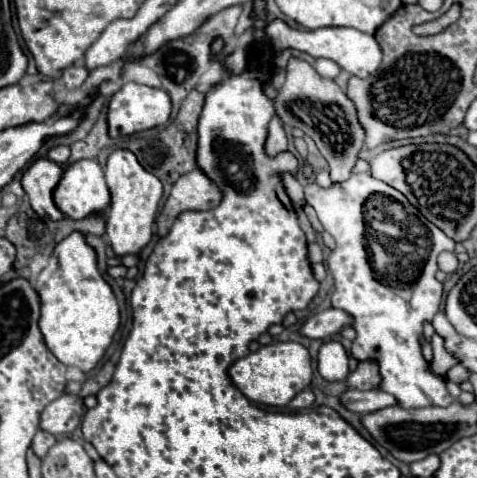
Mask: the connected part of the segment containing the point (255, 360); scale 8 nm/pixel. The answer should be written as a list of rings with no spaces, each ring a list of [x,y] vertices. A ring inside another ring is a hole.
[[[296,341],[270,343],[270,345],[260,347],[258,351],[252,351],[250,355],[238,359],[228,369],[228,375],[232,377],[232,383],[240,389],[240,393],[246,395],[250,401],[272,405],[272,407],[284,407],[300,391],[304,391],[312,381],[310,353],[304,345],[300,345]]]

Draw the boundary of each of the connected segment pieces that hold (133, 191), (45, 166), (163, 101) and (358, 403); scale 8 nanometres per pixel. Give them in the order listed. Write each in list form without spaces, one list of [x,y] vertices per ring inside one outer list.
[[[118,149],[108,157],[104,173],[112,195],[110,207],[106,211],[106,237],[118,257],[138,255],[152,239],[152,225],[162,197],[162,183],[138,163],[134,153],[124,149]]]
[[[46,157],[32,161],[22,175],[20,181],[22,189],[26,191],[32,209],[42,217],[50,217],[50,219],[64,217],[52,201],[52,189],[60,181],[60,175],[62,175],[62,167]]]
[[[124,83],[110,99],[108,103],[108,115],[106,115],[106,123],[108,123],[108,135],[110,137],[124,137],[124,135],[132,135],[144,129],[152,129],[158,125],[168,123],[170,119],[170,97],[164,89],[152,89],[146,85],[138,85],[138,83]]]
[[[350,389],[340,397],[340,401],[342,401],[342,405],[346,405],[350,411],[356,411],[356,413],[374,413],[384,407],[398,405],[396,397],[392,397],[390,393],[384,393],[380,389],[368,389],[368,391]]]

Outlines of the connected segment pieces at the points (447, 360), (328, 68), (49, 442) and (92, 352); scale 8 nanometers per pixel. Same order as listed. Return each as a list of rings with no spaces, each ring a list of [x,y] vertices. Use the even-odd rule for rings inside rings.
[[[434,335],[432,339],[432,349],[434,349],[434,361],[430,363],[430,369],[438,375],[444,375],[456,363],[456,359],[444,349],[444,341],[438,335]]]
[[[316,59],[314,69],[316,69],[322,77],[326,77],[326,79],[334,79],[334,77],[340,73],[340,67],[338,67],[334,61],[330,61],[330,59]]]
[[[42,429],[34,435],[34,441],[32,441],[32,449],[38,457],[44,457],[48,453],[48,449],[56,443],[56,437],[52,433],[44,433]]]
[[[74,231],[56,245],[34,289],[40,297],[38,327],[52,355],[66,367],[78,367],[84,373],[92,371],[120,325],[120,311],[112,287],[96,267],[96,253],[88,247],[82,233]]]

